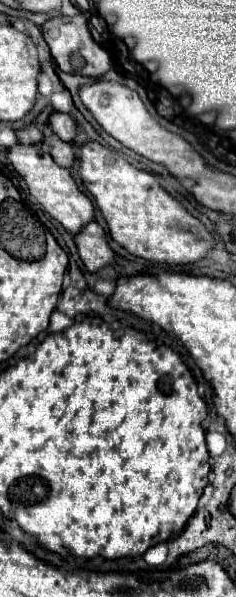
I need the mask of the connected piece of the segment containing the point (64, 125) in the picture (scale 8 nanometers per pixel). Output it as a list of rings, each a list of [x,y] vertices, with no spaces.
[[[52,111],[50,117],[48,117],[48,125],[50,125],[50,129],[52,129],[62,141],[72,141],[72,139],[74,139],[76,125],[74,125],[74,119],[72,119],[68,113]]]

